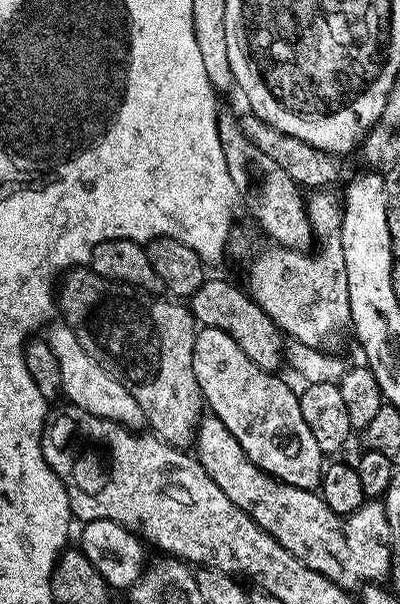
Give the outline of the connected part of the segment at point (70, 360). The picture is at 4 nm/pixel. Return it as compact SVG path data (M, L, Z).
M54 323L49 326L44 340L50 344L56 355L56 363L60 363L60 379L62 380L62 397L67 402L97 417L112 419L116 423L125 425L131 431L138 431L146 425L146 412L132 399L128 387L119 381L99 363L76 339L74 329L65 323Z

